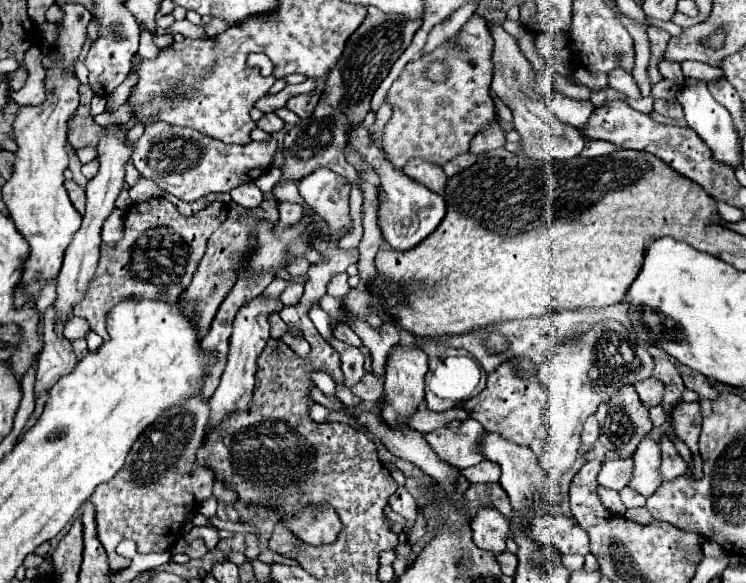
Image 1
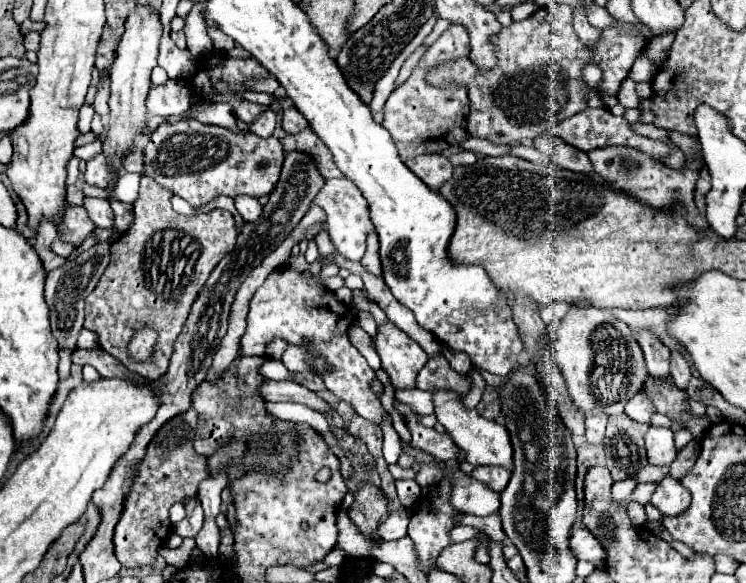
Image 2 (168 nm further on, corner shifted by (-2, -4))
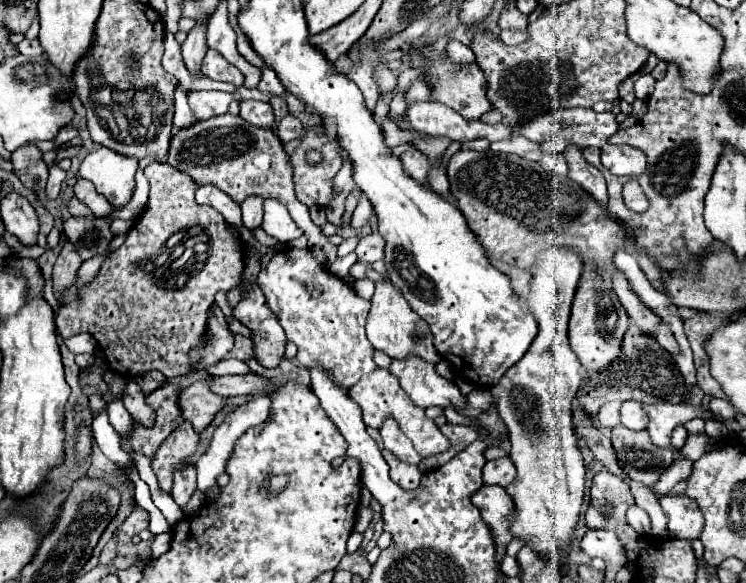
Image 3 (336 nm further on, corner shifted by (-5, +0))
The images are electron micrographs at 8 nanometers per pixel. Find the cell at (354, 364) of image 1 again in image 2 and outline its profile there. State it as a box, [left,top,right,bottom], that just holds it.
[240,268,382,424]

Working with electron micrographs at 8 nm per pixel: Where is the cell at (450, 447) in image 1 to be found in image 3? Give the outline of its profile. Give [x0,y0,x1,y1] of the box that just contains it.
[349,368,449,458]

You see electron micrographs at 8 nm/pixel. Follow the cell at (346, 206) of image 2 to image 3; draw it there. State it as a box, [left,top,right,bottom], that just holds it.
[355,231,384,262]

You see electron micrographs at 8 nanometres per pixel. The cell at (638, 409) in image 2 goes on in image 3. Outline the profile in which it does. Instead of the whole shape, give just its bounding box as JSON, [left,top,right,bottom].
[621,402,647,430]

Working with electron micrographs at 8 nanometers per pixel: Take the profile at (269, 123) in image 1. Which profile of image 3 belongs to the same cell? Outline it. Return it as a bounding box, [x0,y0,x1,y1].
[239,100,273,128]

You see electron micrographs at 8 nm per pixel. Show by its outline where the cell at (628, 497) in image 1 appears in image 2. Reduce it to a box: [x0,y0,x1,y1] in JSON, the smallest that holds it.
[626,502,646,526]

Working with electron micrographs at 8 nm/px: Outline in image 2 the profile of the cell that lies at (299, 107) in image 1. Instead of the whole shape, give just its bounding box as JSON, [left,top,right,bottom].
[282,106,310,134]

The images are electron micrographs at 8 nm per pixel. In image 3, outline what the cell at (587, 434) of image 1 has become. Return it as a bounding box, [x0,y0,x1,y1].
[597,402,619,428]

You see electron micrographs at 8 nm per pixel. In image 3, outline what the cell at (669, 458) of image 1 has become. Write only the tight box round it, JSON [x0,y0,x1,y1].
[661,496,705,540]

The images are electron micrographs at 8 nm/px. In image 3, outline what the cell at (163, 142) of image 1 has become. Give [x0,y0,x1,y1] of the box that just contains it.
[167,114,337,266]

